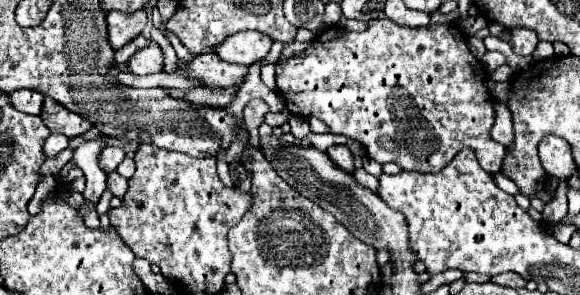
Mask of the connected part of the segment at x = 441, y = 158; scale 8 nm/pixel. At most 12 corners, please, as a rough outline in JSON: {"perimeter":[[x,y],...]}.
{"perimeter":[[456,25],[324,29],[276,67],[286,109],[376,163],[506,147]]}

